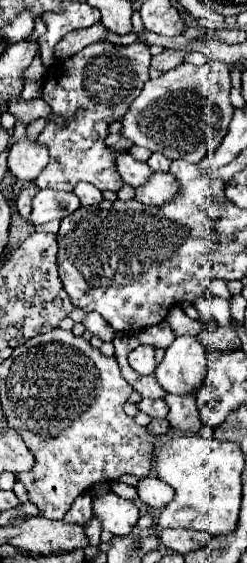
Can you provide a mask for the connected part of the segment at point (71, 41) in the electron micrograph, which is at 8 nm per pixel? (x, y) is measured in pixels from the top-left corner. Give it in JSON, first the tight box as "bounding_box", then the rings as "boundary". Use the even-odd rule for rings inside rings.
{"bounding_box":[56,21,110,59],"boundary":[[[100,21],[94,23],[94,25],[88,27],[88,29],[72,31],[70,35],[66,35],[66,37],[58,43],[58,47],[56,47],[56,57],[62,57],[62,59],[72,57],[74,53],[82,51],[82,49],[88,47],[90,43],[96,43],[96,41],[104,39],[106,35],[110,35],[110,31],[108,31]]]}

